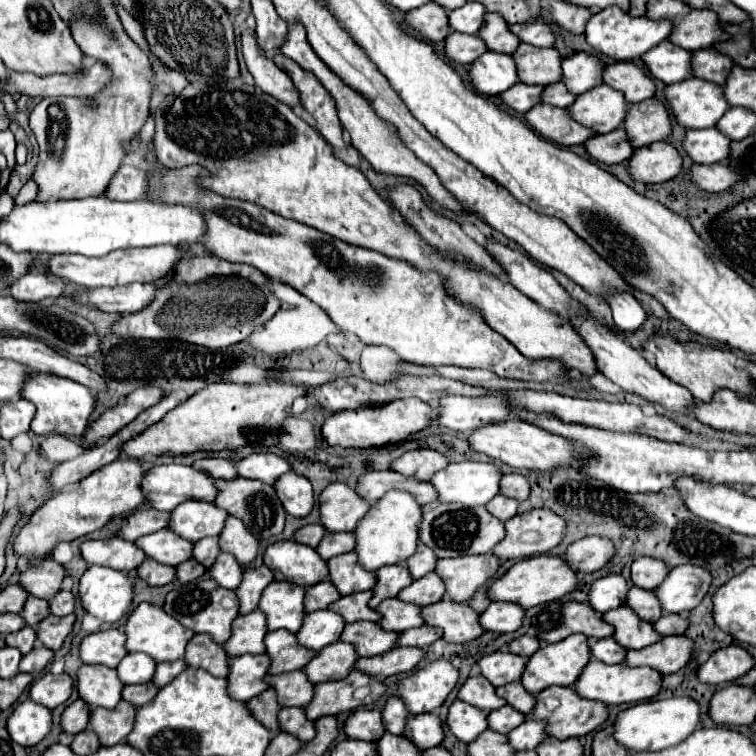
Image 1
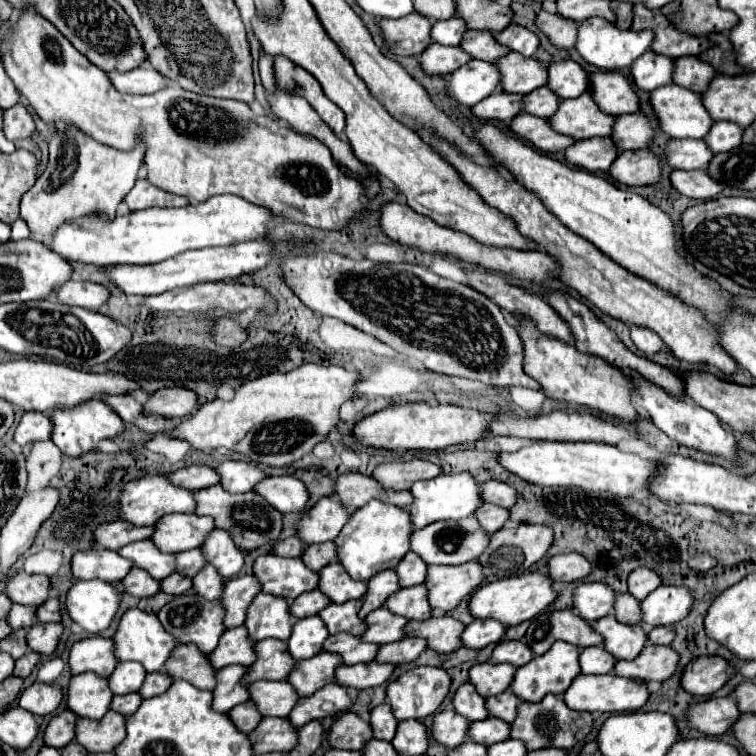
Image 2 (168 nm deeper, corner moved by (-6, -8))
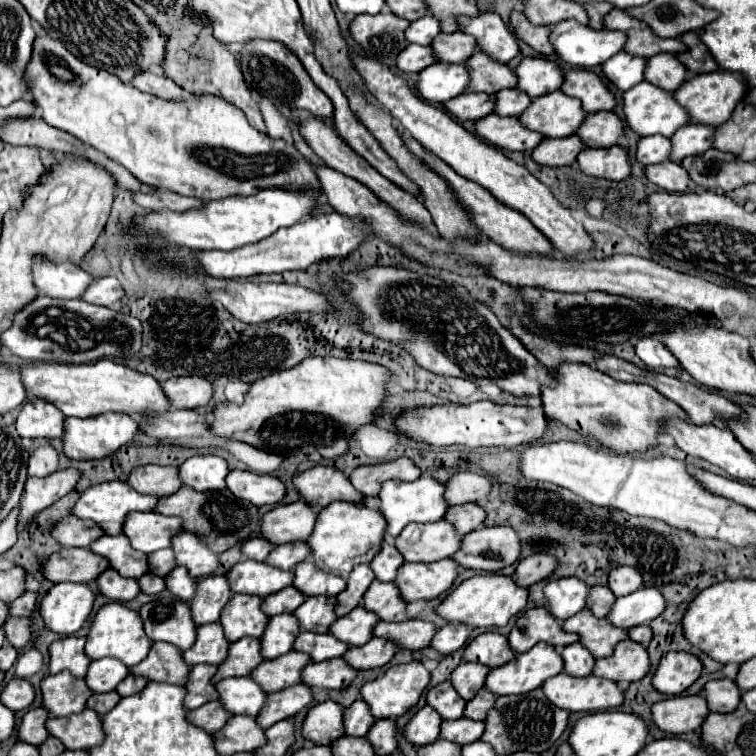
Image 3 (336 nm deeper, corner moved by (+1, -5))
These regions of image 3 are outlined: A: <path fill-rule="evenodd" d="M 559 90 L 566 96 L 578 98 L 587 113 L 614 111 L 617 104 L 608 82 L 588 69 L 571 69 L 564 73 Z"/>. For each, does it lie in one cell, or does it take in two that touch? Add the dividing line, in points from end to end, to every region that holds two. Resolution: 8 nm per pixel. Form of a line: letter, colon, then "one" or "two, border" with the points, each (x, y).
A: one

